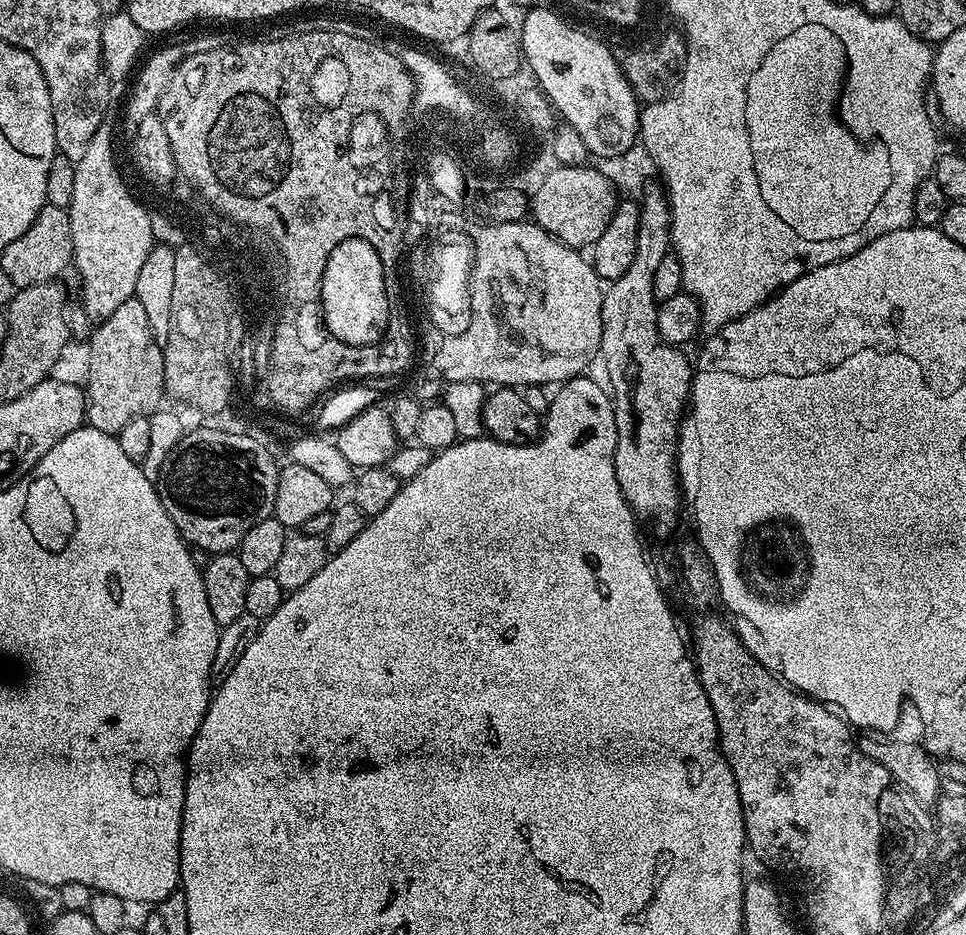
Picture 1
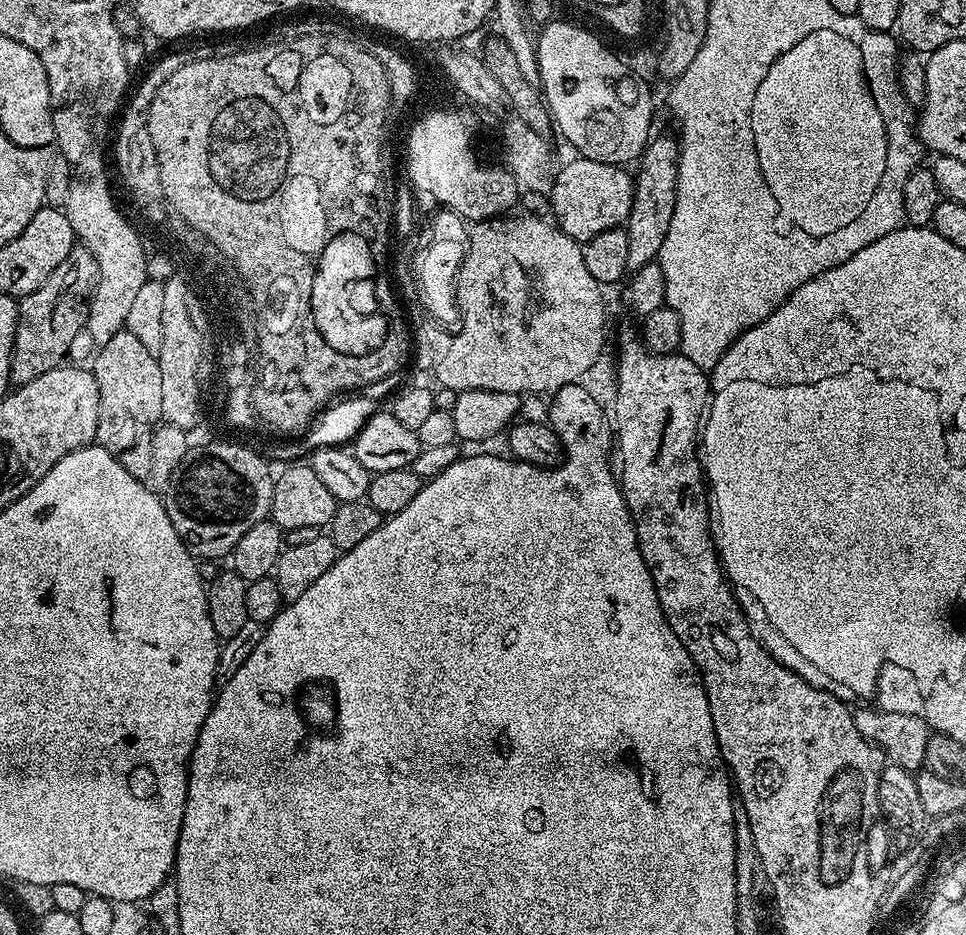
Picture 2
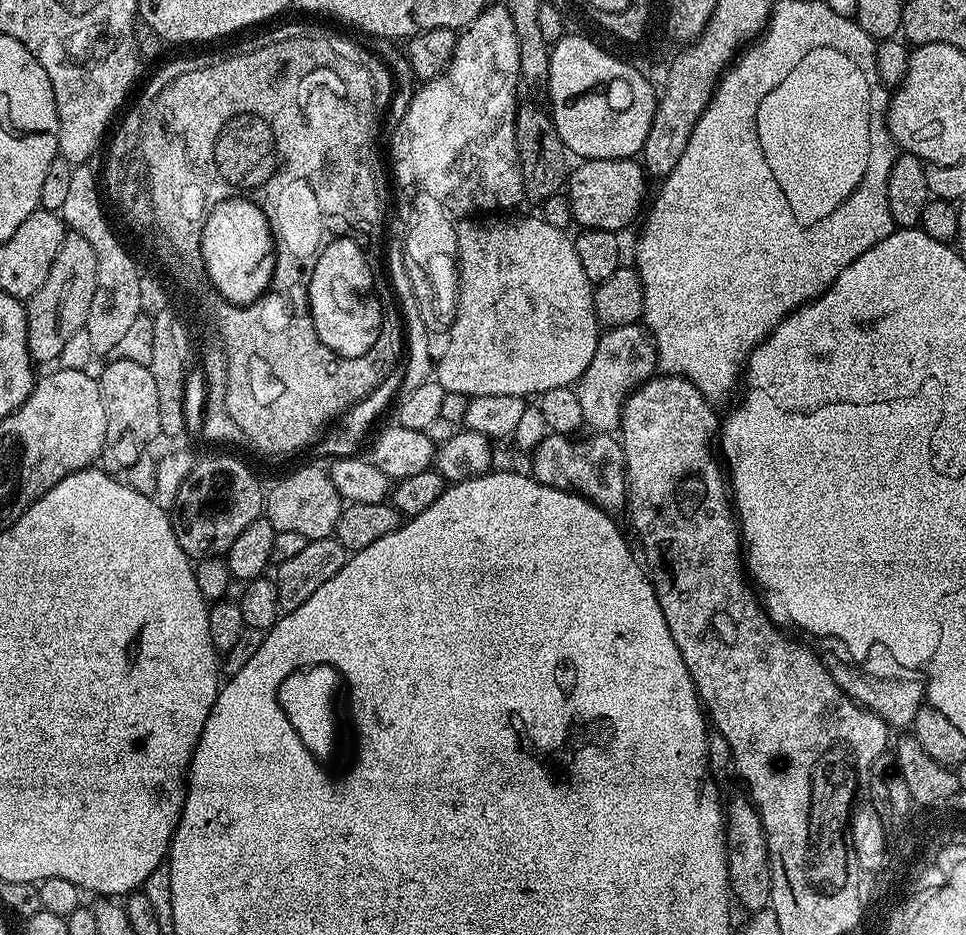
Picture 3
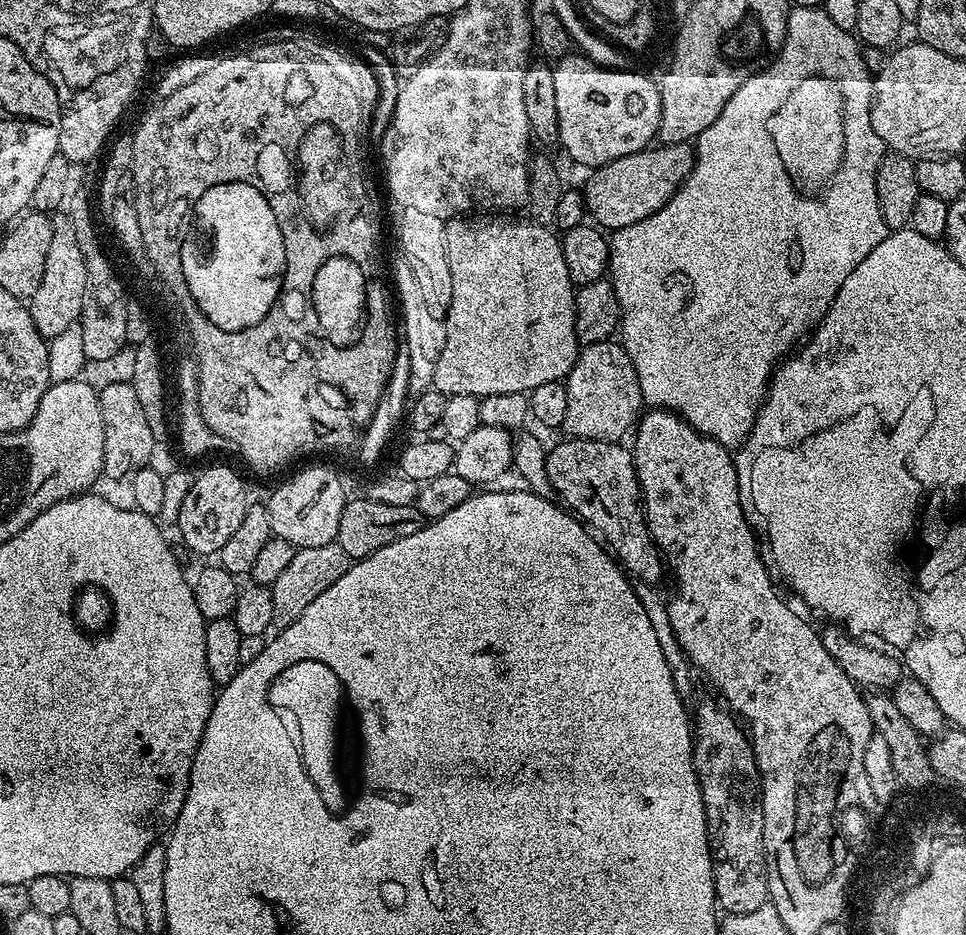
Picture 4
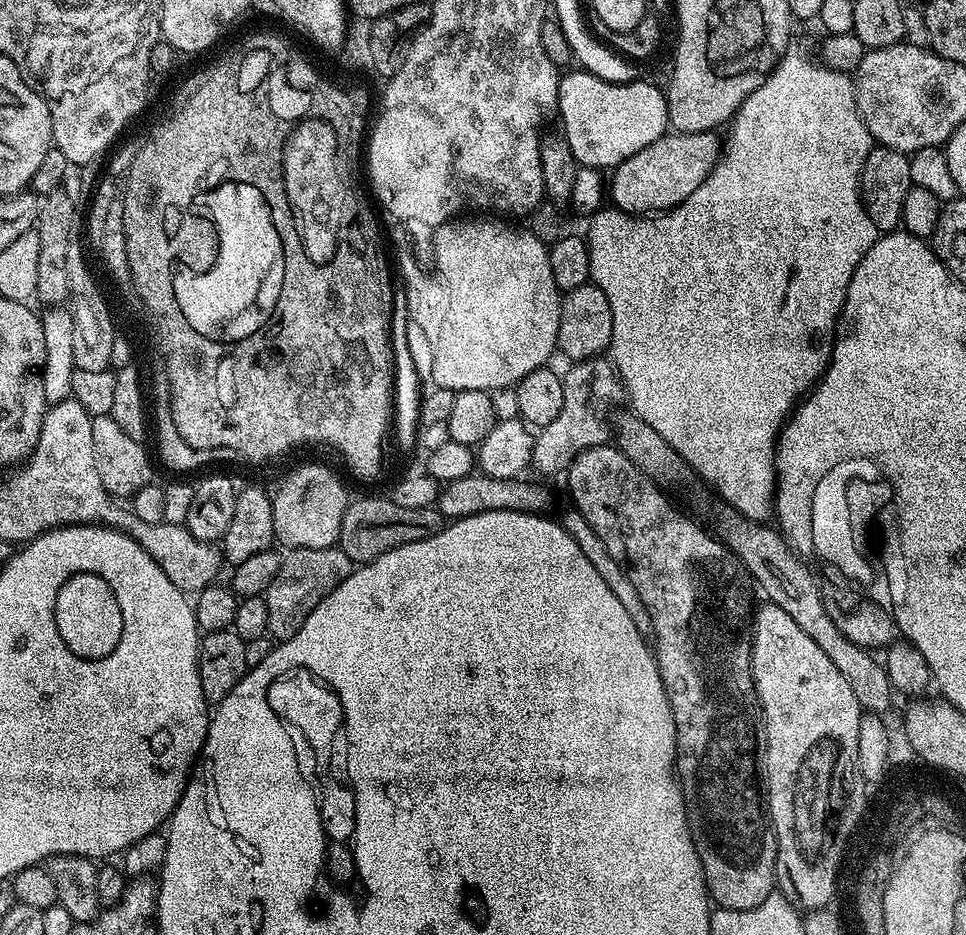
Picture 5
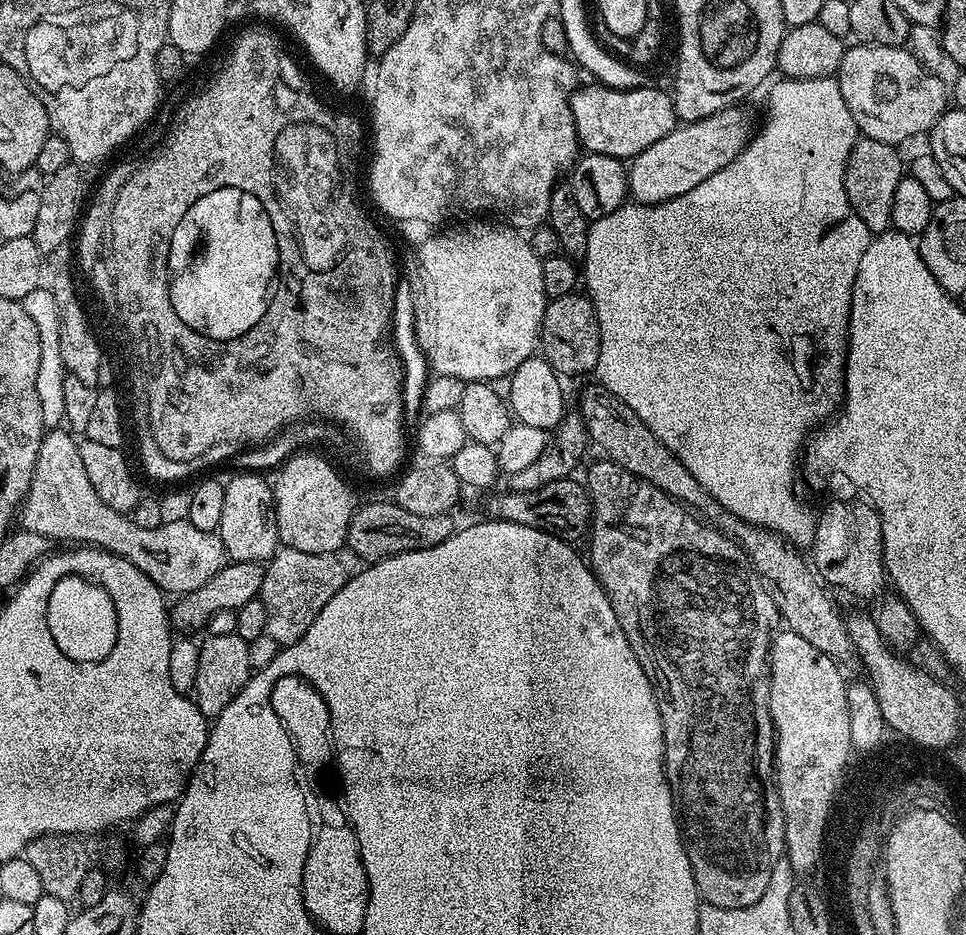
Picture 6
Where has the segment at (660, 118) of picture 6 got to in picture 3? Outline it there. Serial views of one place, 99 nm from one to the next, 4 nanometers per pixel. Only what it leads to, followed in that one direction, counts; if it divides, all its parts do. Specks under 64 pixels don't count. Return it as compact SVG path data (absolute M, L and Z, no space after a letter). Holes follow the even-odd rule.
M565 34L551 45L551 49L546 97L552 103L550 115L565 149L573 157L580 156L576 158L584 160L627 160L639 157L656 113L657 98L650 82L638 74L627 59L613 54L588 36Z

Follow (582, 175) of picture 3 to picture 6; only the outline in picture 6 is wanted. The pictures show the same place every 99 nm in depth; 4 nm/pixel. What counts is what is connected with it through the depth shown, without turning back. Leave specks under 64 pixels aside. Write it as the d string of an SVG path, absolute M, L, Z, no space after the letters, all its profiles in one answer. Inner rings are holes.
M733 106L718 114L710 114L710 118L693 120L683 126L677 126L673 132L666 134L666 138L658 138L654 146L631 157L627 165L628 190L631 199L637 204L661 204L694 190L698 182L706 182L706 178L710 178L710 174L718 174L722 166L730 166L730 162L734 162L734 158L747 146L754 135L754 124L752 128L747 114L742 109L743 107Z

